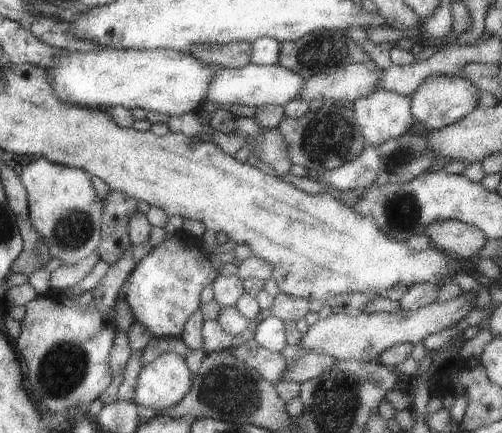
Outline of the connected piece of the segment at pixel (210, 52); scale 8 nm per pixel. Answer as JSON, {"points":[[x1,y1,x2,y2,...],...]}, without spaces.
{"points":[[249,42,204,43,192,46,188,52,202,62,219,67,239,69,250,64,252,47]]}

